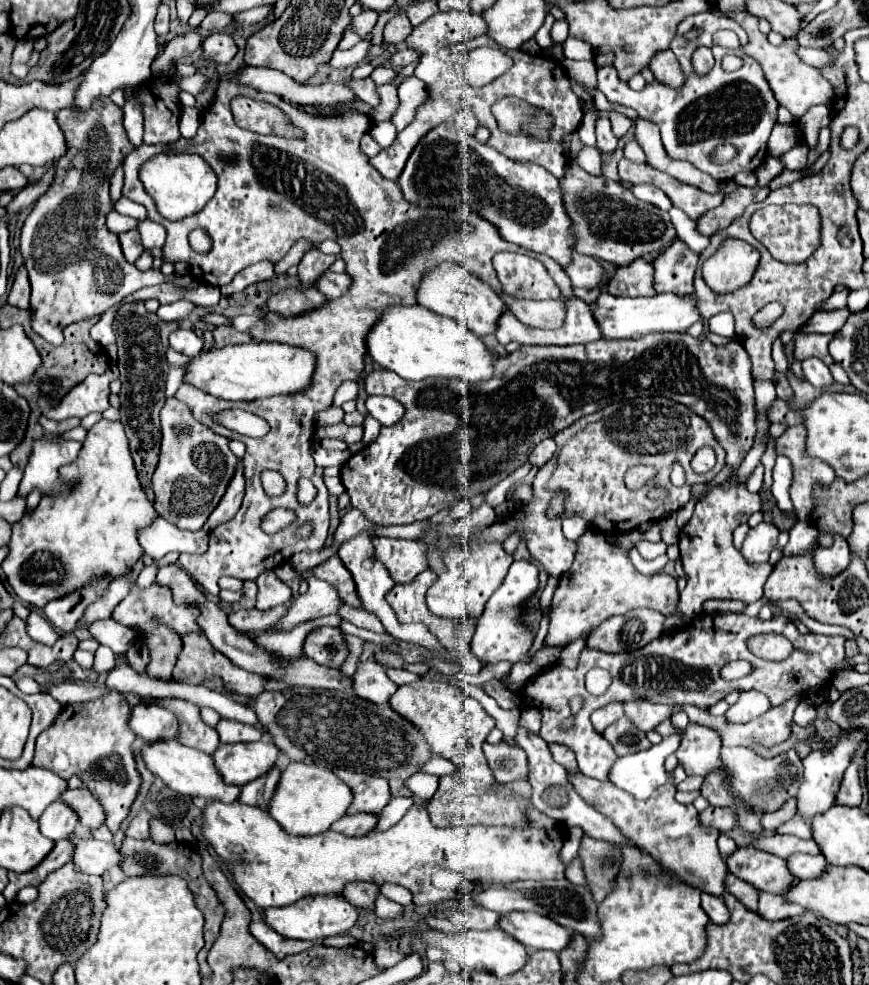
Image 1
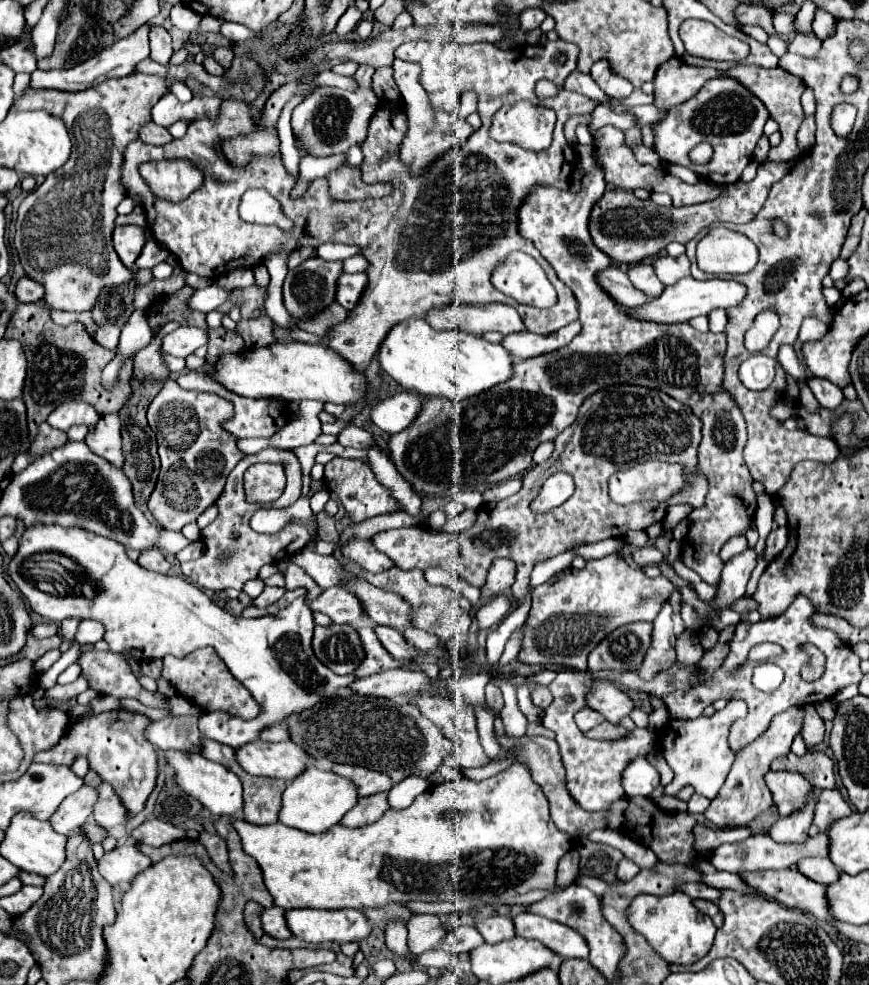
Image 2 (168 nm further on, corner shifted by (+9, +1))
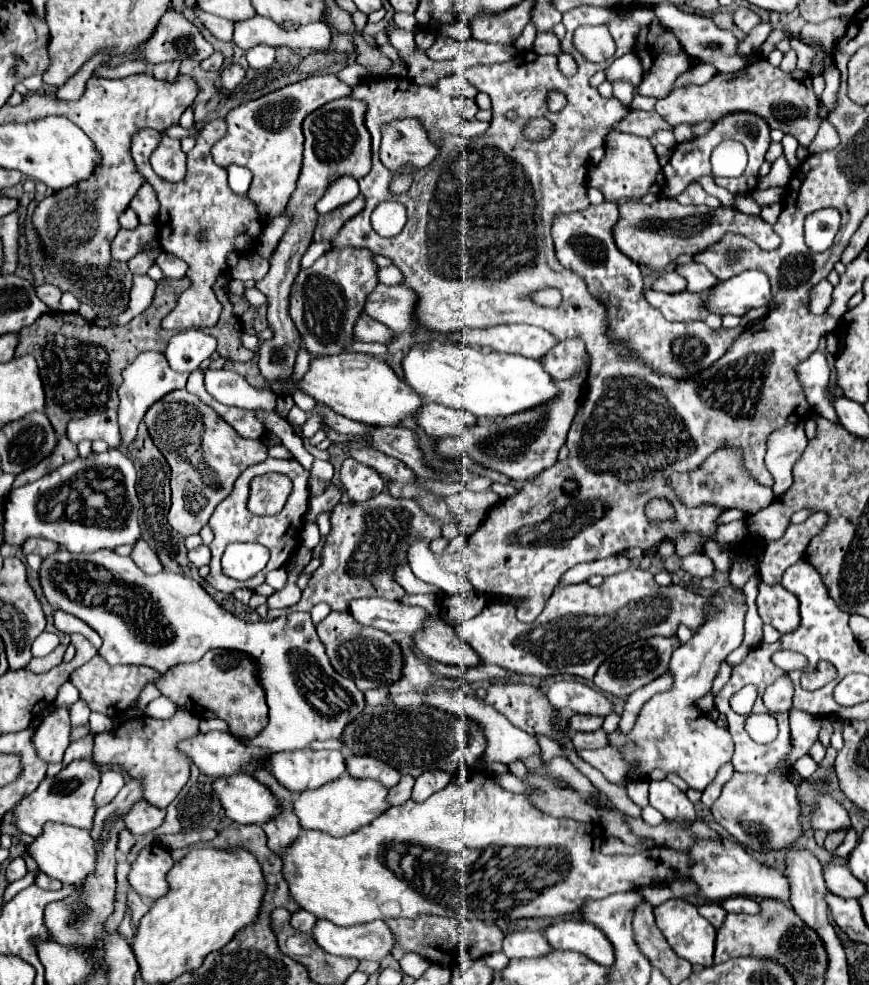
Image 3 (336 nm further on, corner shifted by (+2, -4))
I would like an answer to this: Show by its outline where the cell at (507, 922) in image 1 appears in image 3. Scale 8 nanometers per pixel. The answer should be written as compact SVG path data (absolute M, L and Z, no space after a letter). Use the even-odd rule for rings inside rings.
M560 920L544 930L548 944L554 950L582 952L586 958L610 966L614 962L614 950L606 936L592 924L582 920Z

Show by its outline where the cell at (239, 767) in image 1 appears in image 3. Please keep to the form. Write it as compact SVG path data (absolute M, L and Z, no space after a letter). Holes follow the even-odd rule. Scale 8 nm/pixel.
M294 750L274 752L266 758L274 778L290 792L314 790L344 774L340 750Z

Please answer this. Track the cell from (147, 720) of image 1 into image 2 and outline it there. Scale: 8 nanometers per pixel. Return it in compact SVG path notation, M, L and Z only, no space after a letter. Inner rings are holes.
M171 715L163 721L153 721L151 727L147 727L147 739L161 751L175 749L183 753L195 753L199 751L203 735L193 715Z

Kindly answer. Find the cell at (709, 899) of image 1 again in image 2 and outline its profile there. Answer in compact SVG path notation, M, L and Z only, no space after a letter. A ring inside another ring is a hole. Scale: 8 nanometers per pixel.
M695 899L693 903L695 903L695 907L697 907L701 913L705 913L705 915L709 915L709 917L713 919L715 927L721 927L721 925L723 925L723 913L719 911L719 907L717 907L715 903L703 901L703 899Z

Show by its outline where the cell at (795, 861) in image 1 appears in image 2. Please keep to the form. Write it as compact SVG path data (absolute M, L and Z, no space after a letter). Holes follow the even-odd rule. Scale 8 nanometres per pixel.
M801 859L797 863L799 863L799 871L805 877L823 885L835 883L841 875L841 871L831 863L831 859Z

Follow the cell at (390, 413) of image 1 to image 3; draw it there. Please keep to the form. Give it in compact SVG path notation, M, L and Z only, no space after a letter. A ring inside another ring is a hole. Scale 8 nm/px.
M424 402L422 408L416 412L416 424L432 438L442 436L460 436L470 426L476 424L476 416L466 410L454 410L440 404Z

